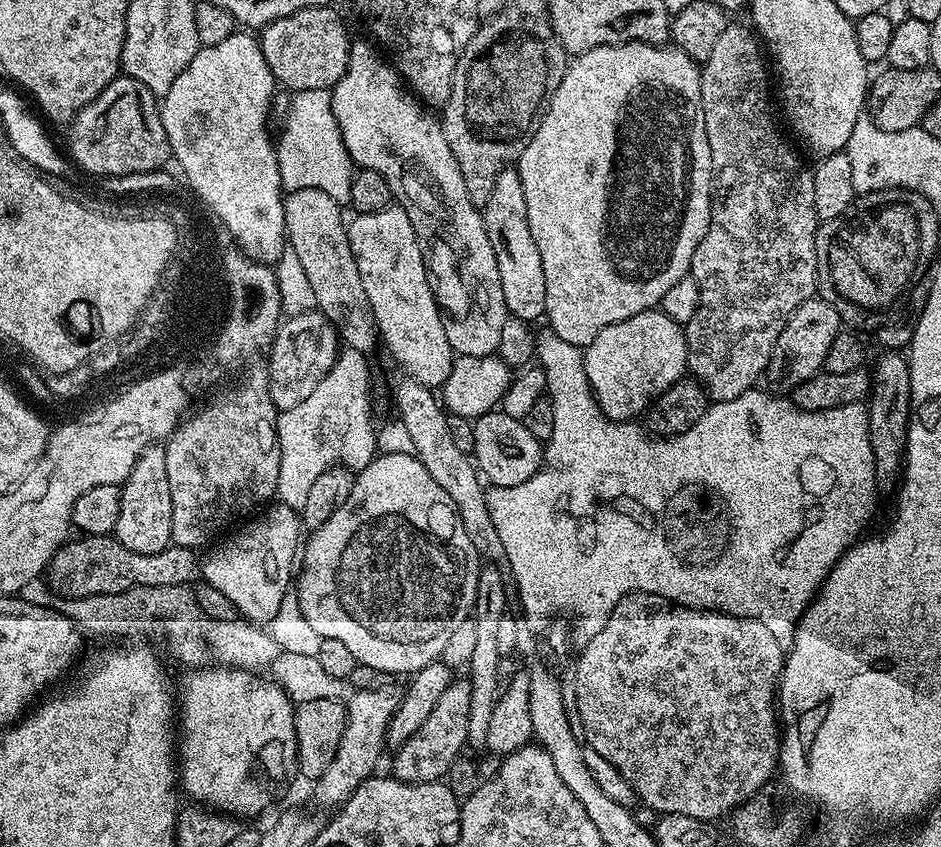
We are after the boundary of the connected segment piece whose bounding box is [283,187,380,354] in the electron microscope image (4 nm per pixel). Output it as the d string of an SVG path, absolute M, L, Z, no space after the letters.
M317 187L287 193L283 204L287 245L300 257L314 291L317 311L335 326L337 336L347 347L370 354L378 346L379 332L359 277L357 259L350 249L347 221L341 208L339 201Z

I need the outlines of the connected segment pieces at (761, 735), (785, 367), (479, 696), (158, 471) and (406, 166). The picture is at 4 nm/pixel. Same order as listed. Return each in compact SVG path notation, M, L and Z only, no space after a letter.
M632 592L620 599L606 626L602 626L602 631L594 634L594 638L590 638L590 642L579 651L574 712L578 717L583 739L587 747L598 750L598 754L602 754L602 758L606 758L606 762L610 762L610 766L614 766L614 770L618 770L618 774L626 778L641 805L644 803L646 807L653 808L656 814L690 814L690 818L716 822L719 821L719 816L727 817L739 804L761 791L772 775L777 775L782 735L778 719L778 681L780 671L784 668L786 652L778 638L774 638L774 634L770 634L770 630L766 630L762 622L749 616L728 616L725 612L715 610L687 608L658 594Z
M813 298L802 302L794 314L790 314L788 324L778 334L778 342L774 346L774 354L768 363L766 380L777 384L780 388L791 390L806 382L824 367L824 359L835 336L842 331L842 321L838 310L830 302Z
M481 567L478 574L478 590L474 598L471 619L476 628L476 641L474 655L466 666L467 675L470 677L472 686L470 692L470 730L468 731L468 744L478 746L484 744L486 733L490 731L490 718L494 714L494 706L500 700L502 683L500 684L500 663L502 657L498 650L498 629L502 618L509 615L508 588L504 585L504 576L499 572L499 567Z
M151 444L138 458L130 474L119 485L120 505L116 518L115 538L139 554L157 554L172 544L174 502L170 502L170 478L166 478L164 444Z
M353 43L349 47L348 65L344 67L339 82L330 89L334 118L340 127L346 150L355 165L382 174L390 186L393 201L406 210L424 255L428 281L453 353L456 356L496 354L498 341L502 339L506 309L502 298L502 278L498 278L498 258L486 234L481 209L476 208L466 194L462 170L458 170L450 142L446 142L441 121L431 116L433 113L409 91L400 73L369 44Z

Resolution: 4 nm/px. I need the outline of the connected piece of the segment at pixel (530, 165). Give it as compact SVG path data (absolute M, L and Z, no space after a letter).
M635 40L629 44L598 46L573 55L566 74L562 74L562 82L558 82L554 94L548 97L548 103L539 117L526 150L522 150L519 160L515 161L516 173L522 178L522 194L526 194L526 218L530 222L530 234L534 234L534 246L538 246L538 255L542 257L542 274L546 274L546 310L544 316L546 321L548 320L547 327L558 338L562 338L562 342L570 342L581 346L594 342L594 338L598 338L598 334L602 334L602 330L606 330L606 326L610 326L614 322L626 322L626 318L634 318L634 314L642 314L646 310L657 307L661 298L666 294L666 290L670 290L670 286L675 286L681 278L691 273L694 250L698 250L698 242L702 242L702 238L706 234L710 222L710 210L712 209L712 159L710 158L710 142L706 138L706 122L702 110L700 69L701 65L697 61L691 60L684 51L668 42L643 44L642 41Z

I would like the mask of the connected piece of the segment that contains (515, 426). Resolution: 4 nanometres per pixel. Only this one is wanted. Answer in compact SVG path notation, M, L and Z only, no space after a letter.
M493 410L474 420L472 428L472 448L475 463L483 479L493 488L509 488L525 484L535 472L540 471L546 460L542 442L526 430L523 420L508 417L504 411Z

